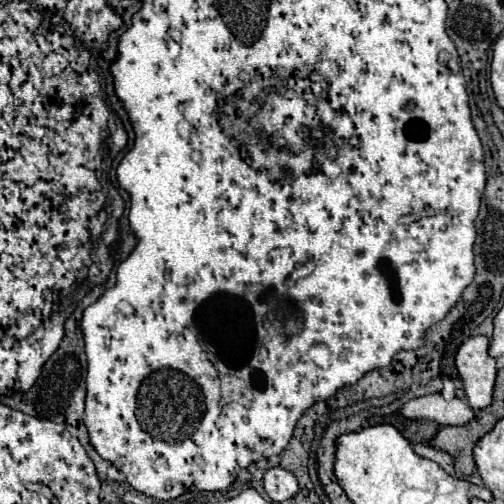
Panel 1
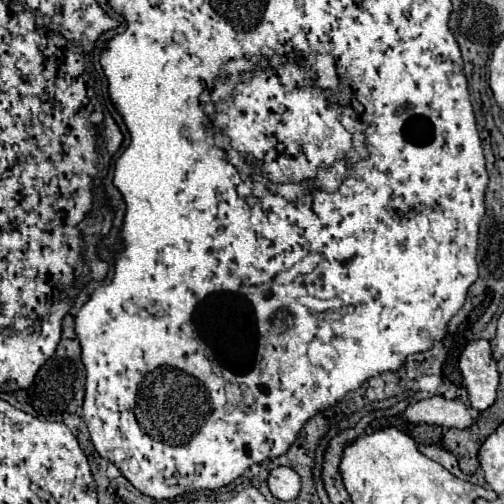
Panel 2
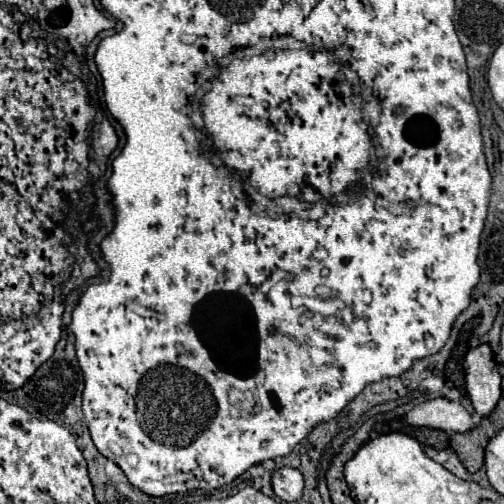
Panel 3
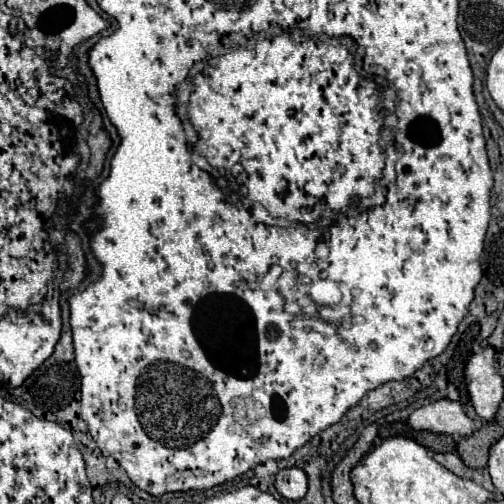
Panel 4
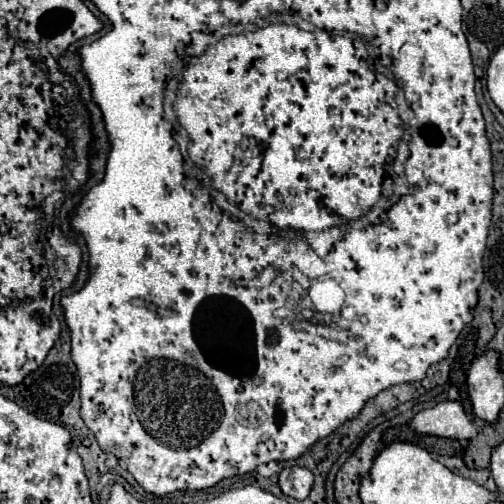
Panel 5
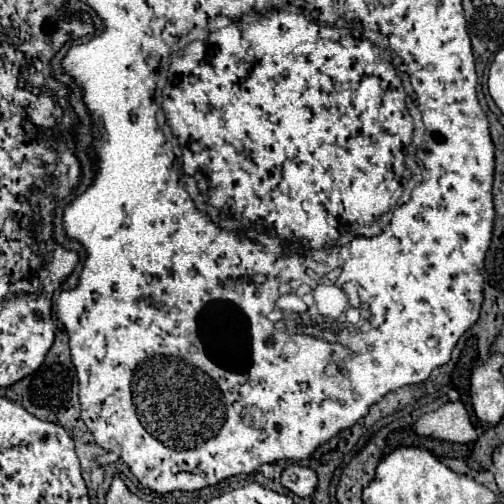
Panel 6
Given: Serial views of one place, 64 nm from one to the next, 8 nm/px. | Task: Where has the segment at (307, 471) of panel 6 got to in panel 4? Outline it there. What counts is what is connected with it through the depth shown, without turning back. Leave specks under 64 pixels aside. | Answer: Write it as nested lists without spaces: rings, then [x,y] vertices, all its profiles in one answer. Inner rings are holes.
[[[284,468],[276,474],[276,488],[286,500],[302,500],[308,490],[308,476],[302,468]]]

